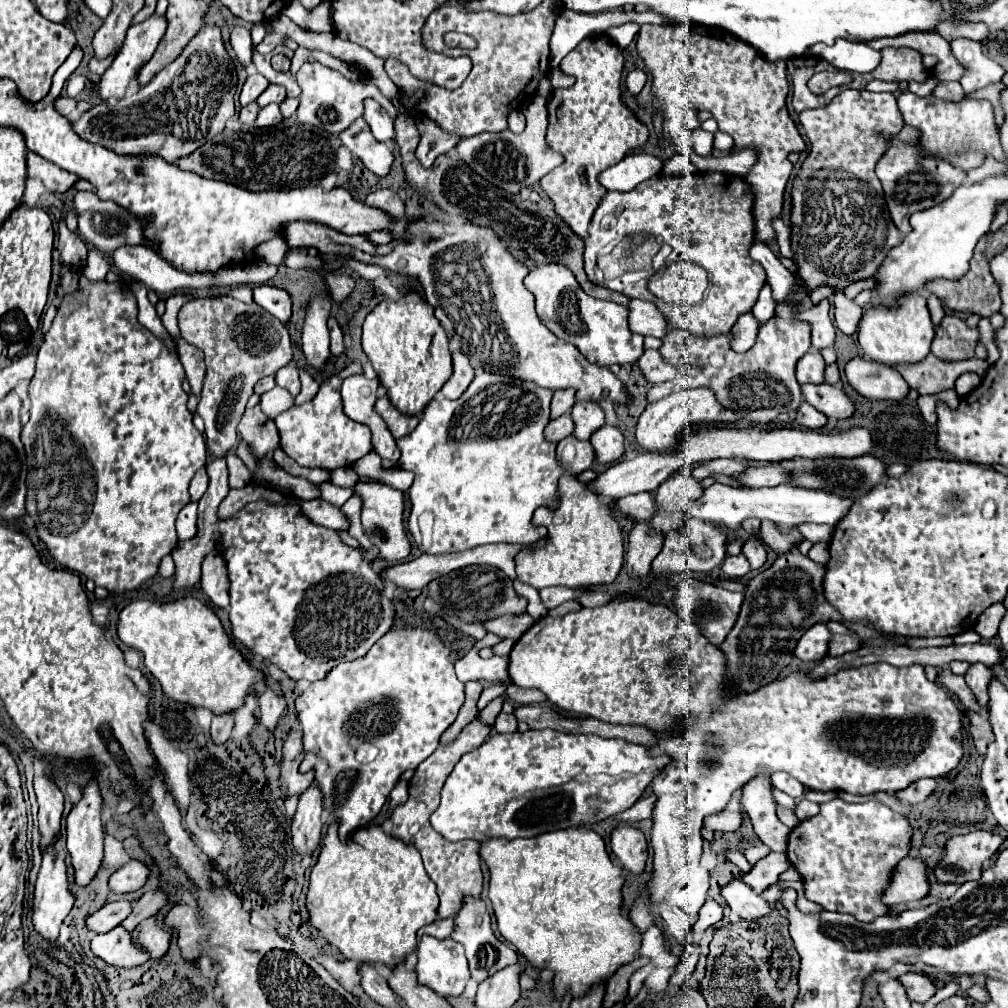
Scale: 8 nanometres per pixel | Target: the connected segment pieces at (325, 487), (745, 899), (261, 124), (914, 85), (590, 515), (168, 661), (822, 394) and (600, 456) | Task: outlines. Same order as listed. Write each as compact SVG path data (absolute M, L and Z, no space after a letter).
M332 482L320 484L320 490L322 490L322 498L334 506L342 506L354 494L352 488L340 488L340 486L334 486Z
M732 880L728 886L724 886L722 896L728 902L730 910L740 914L740 918L744 918L744 920L758 920L772 912L770 904L764 898L760 898L742 880Z
M270 104L270 106L260 110L260 114L256 118L256 126L258 128L268 128L268 126L276 126L280 120L282 120L282 114L280 114L278 104Z
M930 76L924 82L914 82L914 80L908 82L908 90L914 92L916 96L920 96L920 98L926 98L926 96L932 94L932 90L936 88L936 84L938 84L938 78L936 76Z
M564 472L560 476L560 508L554 512L546 507L536 509L532 523L548 526L548 538L544 544L516 554L516 574L524 584L540 590L546 586L584 588L614 582L624 562L622 532L608 504L574 474Z
M192 596L172 602L130 602L120 612L118 638L144 654L148 672L160 682L168 698L186 702L194 708L208 708L214 714L238 710L252 684L264 680L262 672L252 670L242 654L230 646L230 638L218 616Z
M826 382L824 384L804 384L802 396L808 404L816 406L826 416L842 420L842 418L850 418L854 414L854 404L842 392L840 386L832 386Z
M604 426L604 428L596 430L592 434L590 442L596 452L596 462L602 462L602 464L618 462L626 452L624 434L616 426Z

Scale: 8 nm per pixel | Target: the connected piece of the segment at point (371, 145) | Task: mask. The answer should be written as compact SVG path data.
M358 118L348 130L342 134L342 144L362 160L362 164L374 172L376 176L388 176L392 170L394 154L386 148L384 142L378 142L364 118Z

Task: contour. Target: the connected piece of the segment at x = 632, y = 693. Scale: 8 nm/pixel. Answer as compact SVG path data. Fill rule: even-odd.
M626 600L626 602L612 602L600 608L584 608L572 614L566 614L562 618L552 618L552 616L544 616L540 620L534 622L534 626L522 634L522 638L516 642L514 650L510 652L510 678L514 684L522 686L522 688L538 688L542 690L548 700L568 712L578 712L578 714L586 714L604 722L612 722L612 724L640 724L640 726L648 726L654 732L664 732L668 730L668 726L672 722L676 722L676 716L680 714L690 714L690 730L684 734L672 734L666 736L664 740L660 740L660 744L652 746L652 754L668 754L672 758L672 764L666 766L662 770L660 776L654 778L652 788L654 794L658 796L658 802L654 806L654 826L652 826L652 848L654 848L654 874L652 880L648 884L648 894L652 894L652 914L656 916L656 924L658 928L662 928L666 932L668 938L668 946L670 950L682 958L684 954L684 946L688 944L688 936L692 938L692 927L694 918L702 907L707 897L707 891L710 884L710 873L701 865L702 856L702 820L708 814L716 814L720 812L728 802L734 790L742 788L750 778L758 776L758 774L774 774L774 772L788 772L790 776L794 776L796 780L800 780L806 788L810 790L820 790L820 792L828 792L828 790L836 790L836 792L850 792L850 794L872 794L872 792L898 792L908 788L912 782L920 780L920 778L940 778L948 772L952 772L962 756L964 756L964 748L962 748L962 712L958 710L958 706L952 702L952 698L948 696L948 692L936 684L930 682L924 674L924 668L914 664L908 668L896 668L890 664L870 664L870 666L860 666L860 668L850 668L850 670L840 670L838 674L826 676L822 680L810 680L806 676L806 672L796 672L784 680L776 680L764 688L758 688L756 692L750 694L740 694L740 696L724 696L724 654L710 644L692 622L680 620L676 616L676 612L672 612L666 606L654 606L646 600ZM688 654L692 658L692 664L680 664L678 656Z

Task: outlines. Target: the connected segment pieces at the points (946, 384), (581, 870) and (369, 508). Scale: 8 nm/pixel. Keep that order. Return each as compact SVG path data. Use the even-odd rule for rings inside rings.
M930 354L926 356L924 362L920 360L916 364L898 364L894 368L918 394L938 394L942 390L952 388L956 378L968 370L976 372L978 376L984 376L988 366L990 364L986 360L978 358L970 358L964 362L944 362L938 360L934 354Z
M578 826L544 832L536 838L492 838L488 842L480 842L480 856L490 870L488 898L500 934L526 956L530 966L550 968L556 972L556 996L564 996L572 990L572 996L578 998L598 980L608 980L620 966L638 956L642 936L622 914L620 888L624 884L624 872L610 860L604 840L594 830Z
M358 482L354 492L364 500L362 506L362 526L366 536L380 548L380 558L388 562L406 560L412 552L408 540L408 530L404 526L404 492L388 488L386 484L362 484Z

